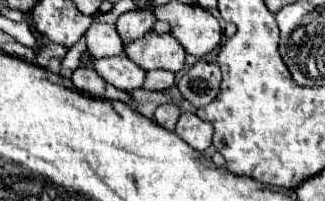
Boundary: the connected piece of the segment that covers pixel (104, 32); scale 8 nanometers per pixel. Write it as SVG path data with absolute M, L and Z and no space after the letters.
M95 22L85 32L87 50L93 58L107 58L107 56L119 56L123 52L123 42L119 40L119 34L115 30L115 24Z

